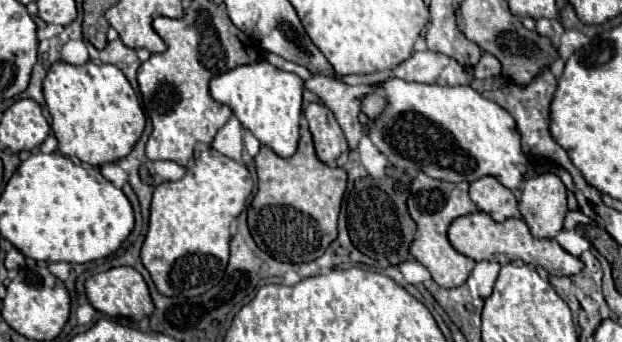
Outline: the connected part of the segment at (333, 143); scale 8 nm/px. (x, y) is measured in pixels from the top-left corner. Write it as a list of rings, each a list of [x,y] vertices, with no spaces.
[[[308,104],[304,116],[310,124],[318,158],[324,164],[334,164],[336,158],[348,150],[346,136],[338,126],[334,114],[324,104]]]

